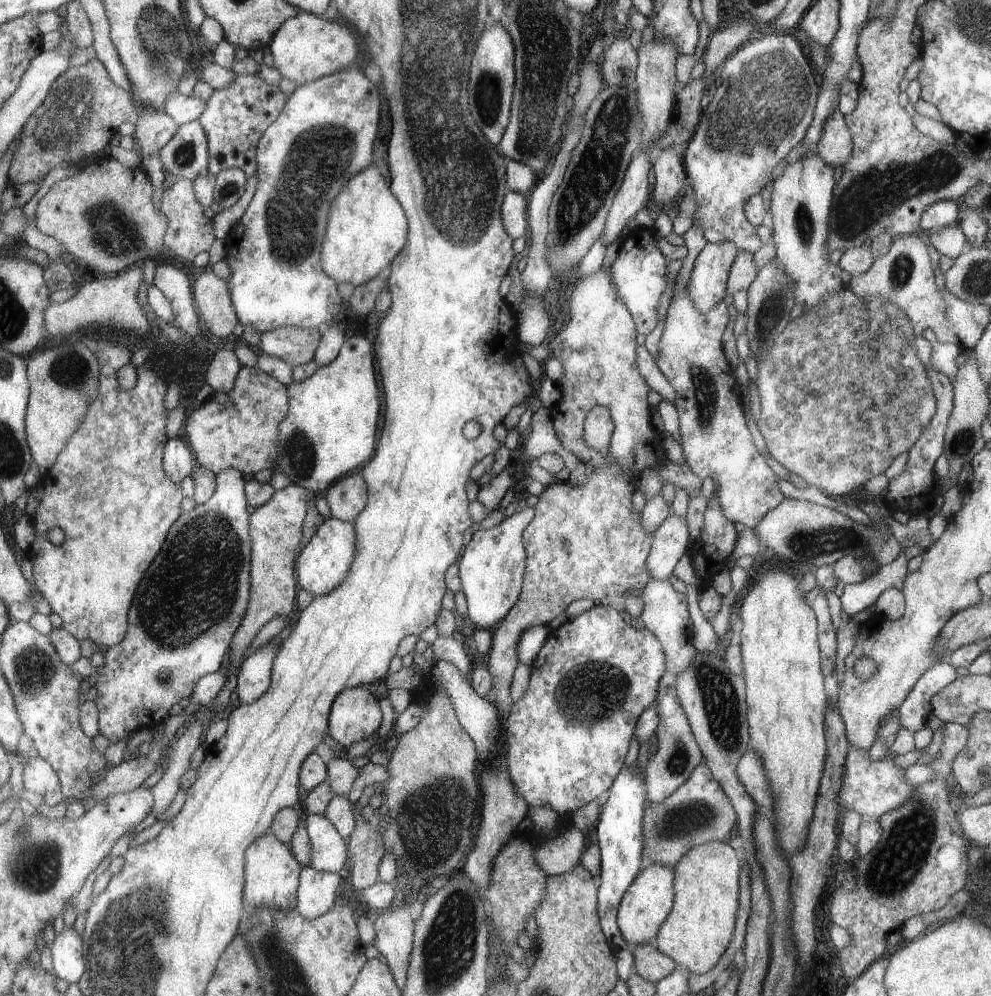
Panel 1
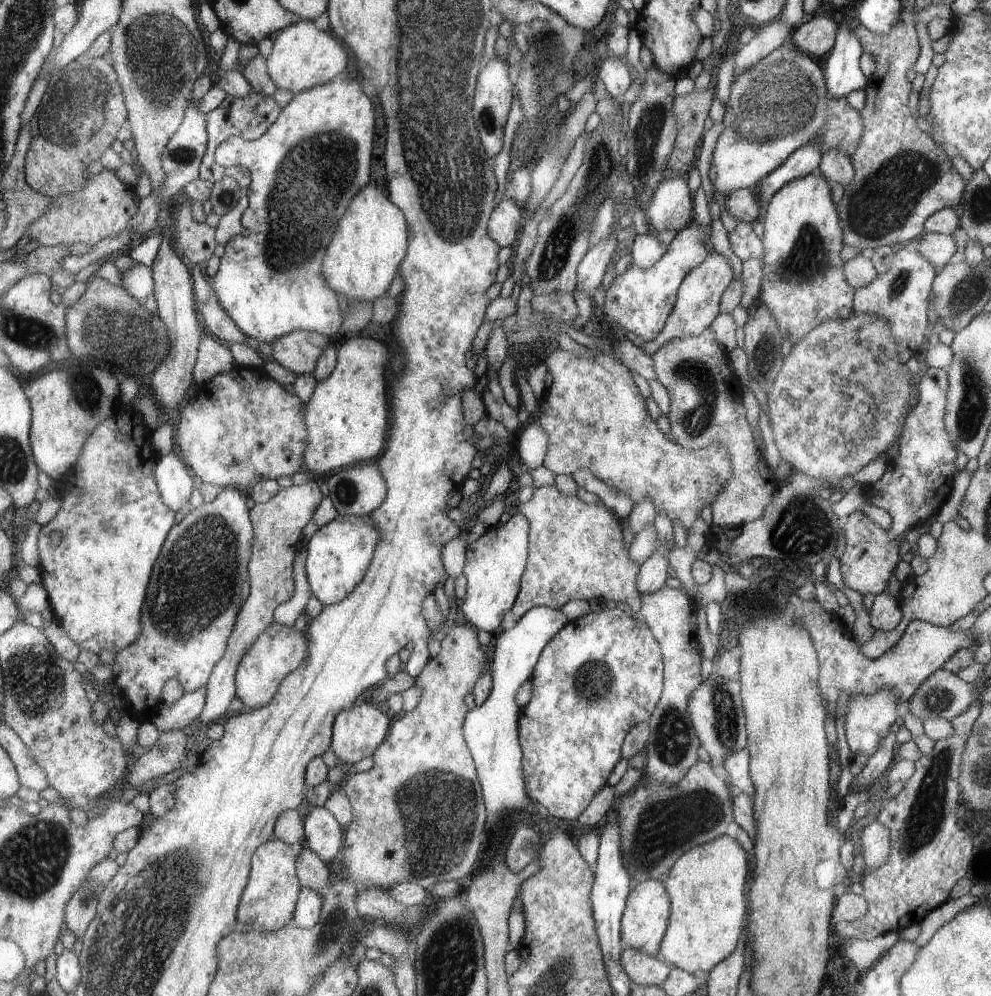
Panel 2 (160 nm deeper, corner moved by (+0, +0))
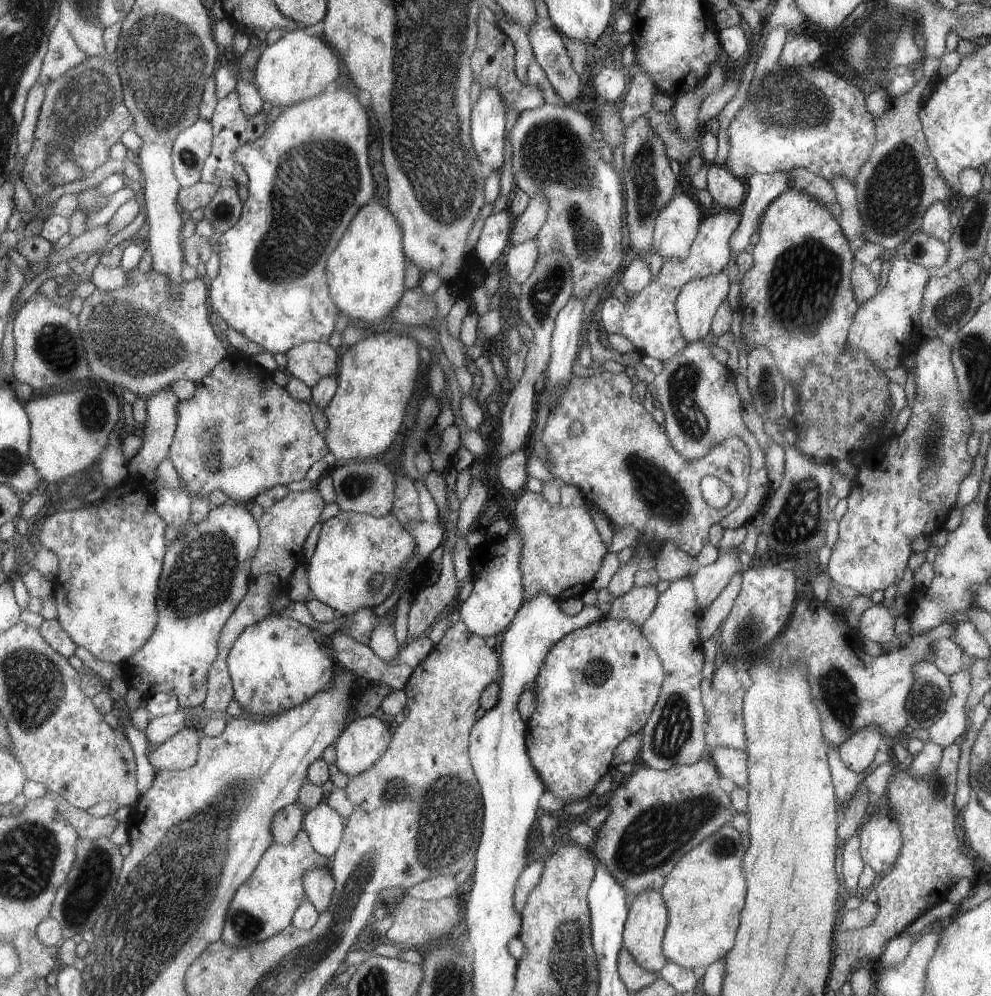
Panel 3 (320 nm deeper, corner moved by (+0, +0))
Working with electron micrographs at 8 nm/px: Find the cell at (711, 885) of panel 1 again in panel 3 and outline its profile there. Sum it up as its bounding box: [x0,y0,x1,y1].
[660,824,745,969]

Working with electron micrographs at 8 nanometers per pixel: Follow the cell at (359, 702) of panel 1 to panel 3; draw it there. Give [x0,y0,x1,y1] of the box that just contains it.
[335,715,393,779]

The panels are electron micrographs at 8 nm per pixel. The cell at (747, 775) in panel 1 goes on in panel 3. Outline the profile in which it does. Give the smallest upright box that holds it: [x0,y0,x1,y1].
[709,747,746,787]

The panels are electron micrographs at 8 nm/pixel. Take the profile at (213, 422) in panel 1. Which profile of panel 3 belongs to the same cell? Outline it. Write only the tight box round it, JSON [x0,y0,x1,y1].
[169,355,330,505]

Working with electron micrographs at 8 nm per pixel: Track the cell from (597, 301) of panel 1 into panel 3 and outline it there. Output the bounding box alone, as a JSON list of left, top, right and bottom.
[542,370,750,557]

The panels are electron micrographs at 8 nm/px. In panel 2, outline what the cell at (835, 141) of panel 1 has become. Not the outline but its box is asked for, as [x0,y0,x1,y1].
[817,146,854,187]

